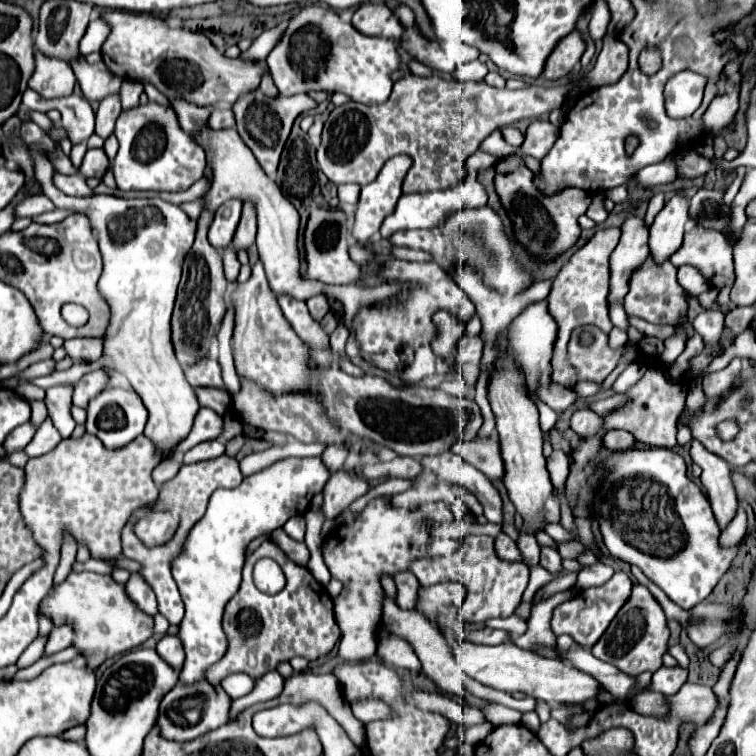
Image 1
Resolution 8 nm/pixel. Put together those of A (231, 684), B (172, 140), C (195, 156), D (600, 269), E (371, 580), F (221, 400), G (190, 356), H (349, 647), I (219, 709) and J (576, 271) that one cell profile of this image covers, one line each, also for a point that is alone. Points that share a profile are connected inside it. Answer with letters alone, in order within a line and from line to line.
A
B C
D J
E H
F
G
I

